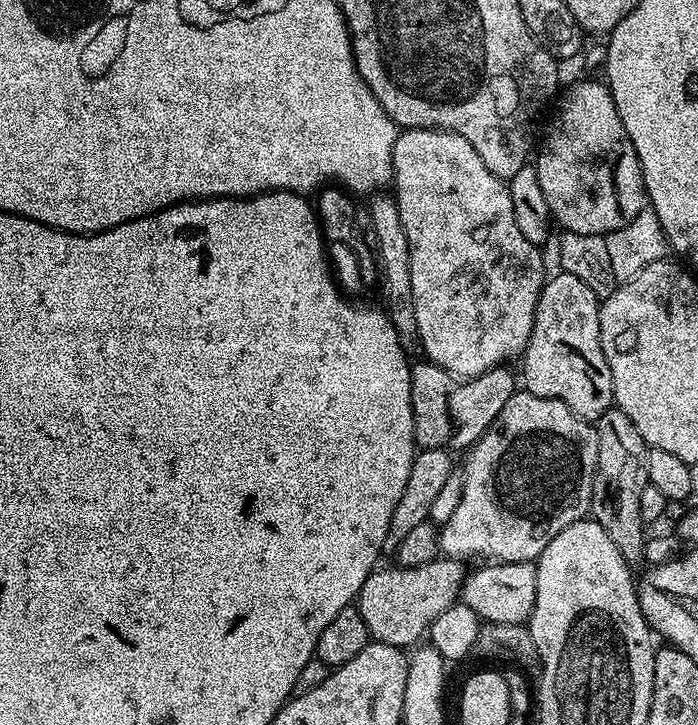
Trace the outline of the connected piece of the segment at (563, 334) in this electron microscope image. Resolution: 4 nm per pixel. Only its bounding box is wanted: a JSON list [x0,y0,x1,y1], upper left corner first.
[522,270,613,422]

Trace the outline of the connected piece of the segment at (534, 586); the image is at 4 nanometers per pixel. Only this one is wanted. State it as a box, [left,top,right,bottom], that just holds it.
[462,561,538,625]

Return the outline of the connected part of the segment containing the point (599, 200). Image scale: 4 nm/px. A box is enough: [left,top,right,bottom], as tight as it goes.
[534,80,646,237]

